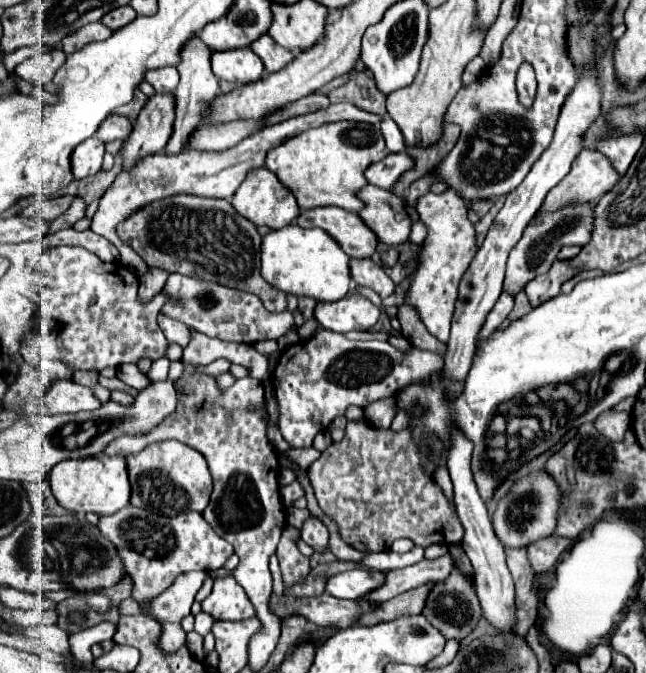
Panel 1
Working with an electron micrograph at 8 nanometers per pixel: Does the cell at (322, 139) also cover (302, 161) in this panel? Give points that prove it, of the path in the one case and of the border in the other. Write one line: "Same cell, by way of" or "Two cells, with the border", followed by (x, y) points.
Same cell, by way of (311, 147)

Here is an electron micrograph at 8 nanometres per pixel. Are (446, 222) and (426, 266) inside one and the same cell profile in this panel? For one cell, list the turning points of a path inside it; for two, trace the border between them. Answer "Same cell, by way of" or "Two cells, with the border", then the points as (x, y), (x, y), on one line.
Same cell, by way of (431, 265)

